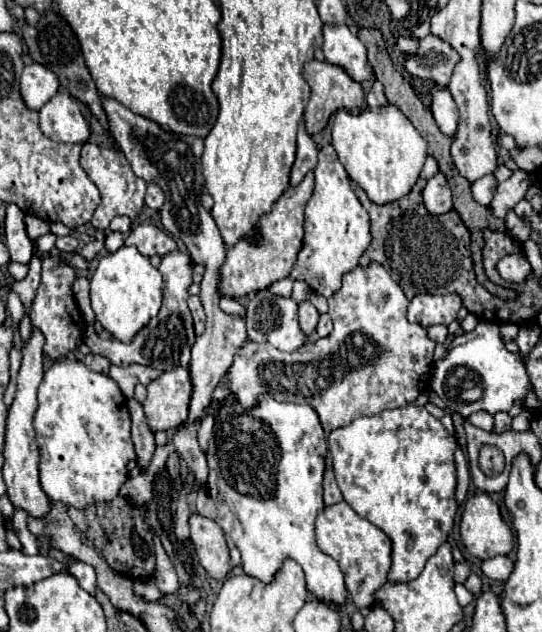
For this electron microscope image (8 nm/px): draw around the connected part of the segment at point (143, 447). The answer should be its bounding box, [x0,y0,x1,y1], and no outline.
[127,399,155,467]

